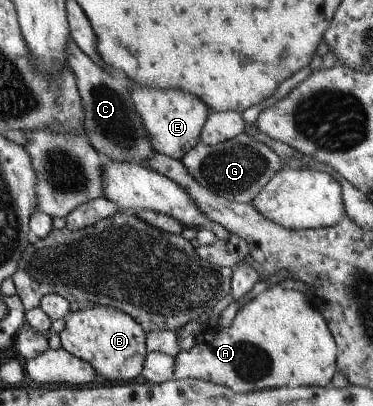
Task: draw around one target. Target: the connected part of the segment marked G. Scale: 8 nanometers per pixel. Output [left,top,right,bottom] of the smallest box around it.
[180,132,282,205]

